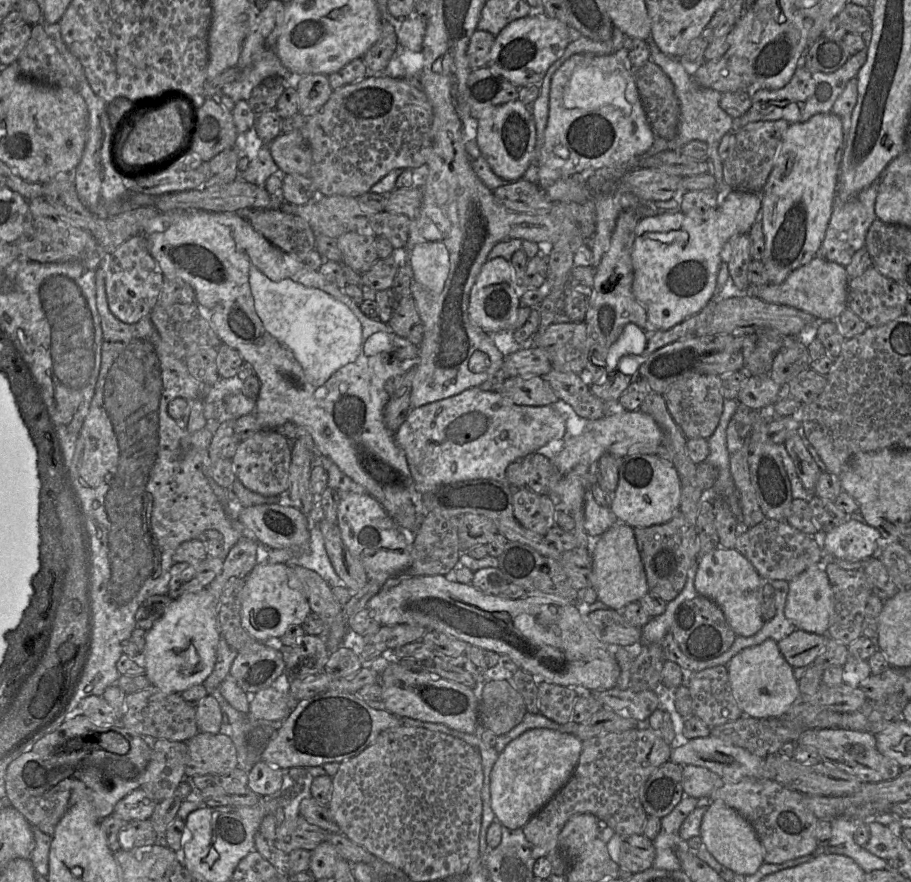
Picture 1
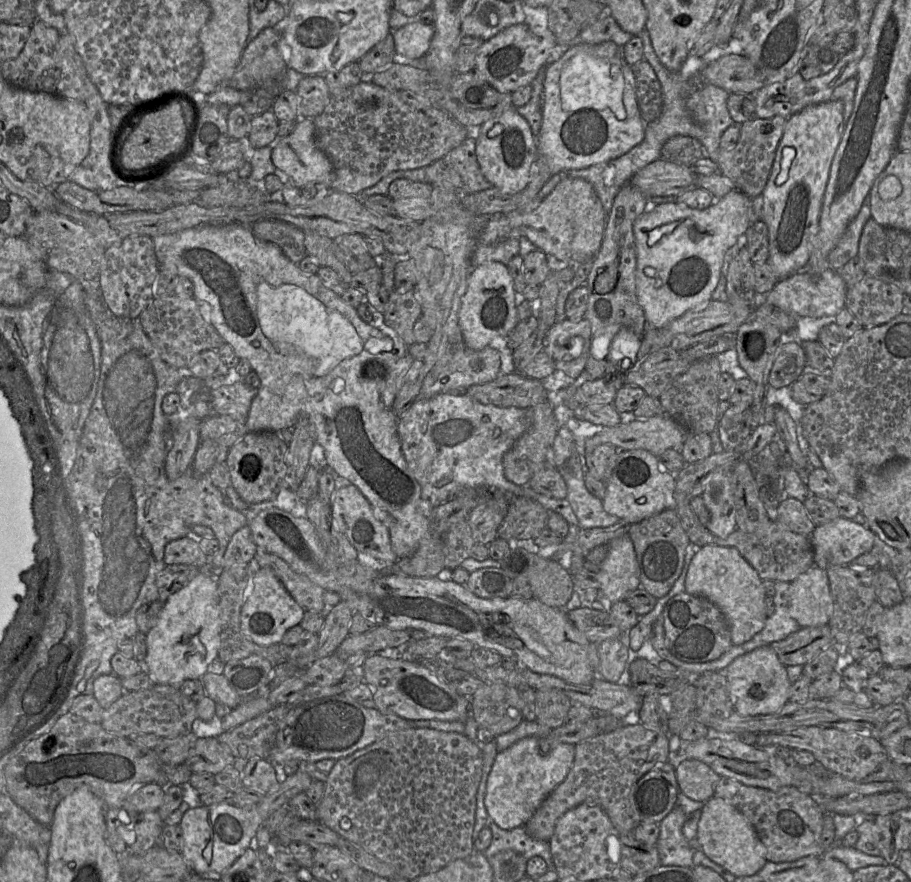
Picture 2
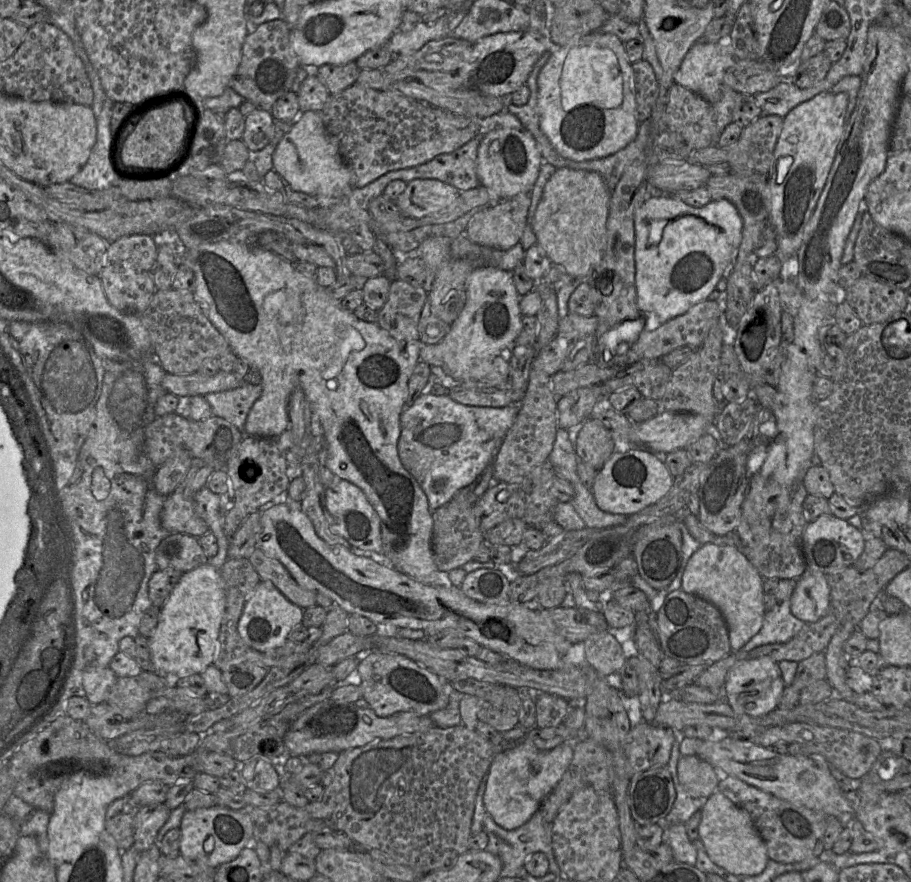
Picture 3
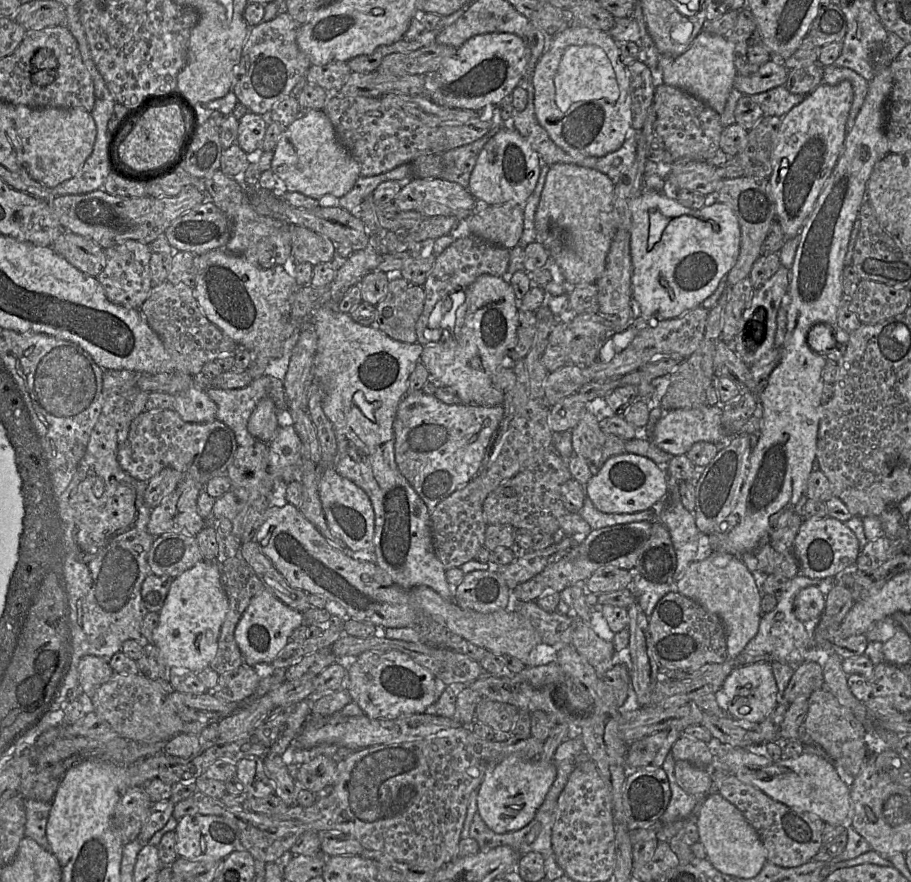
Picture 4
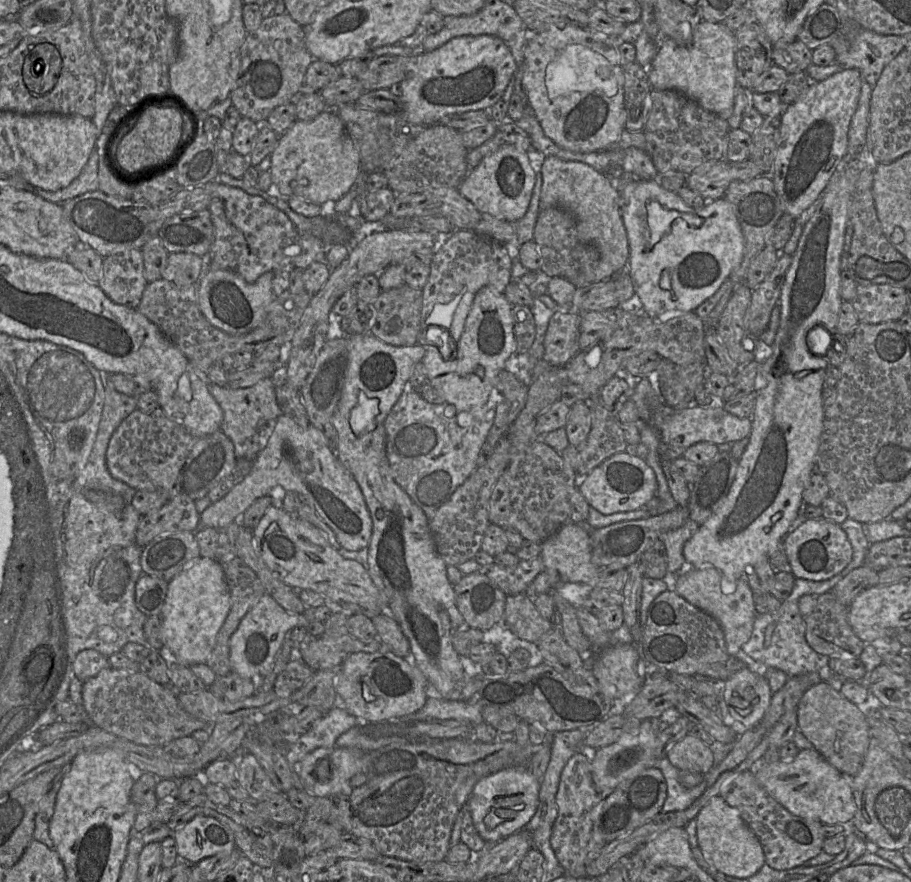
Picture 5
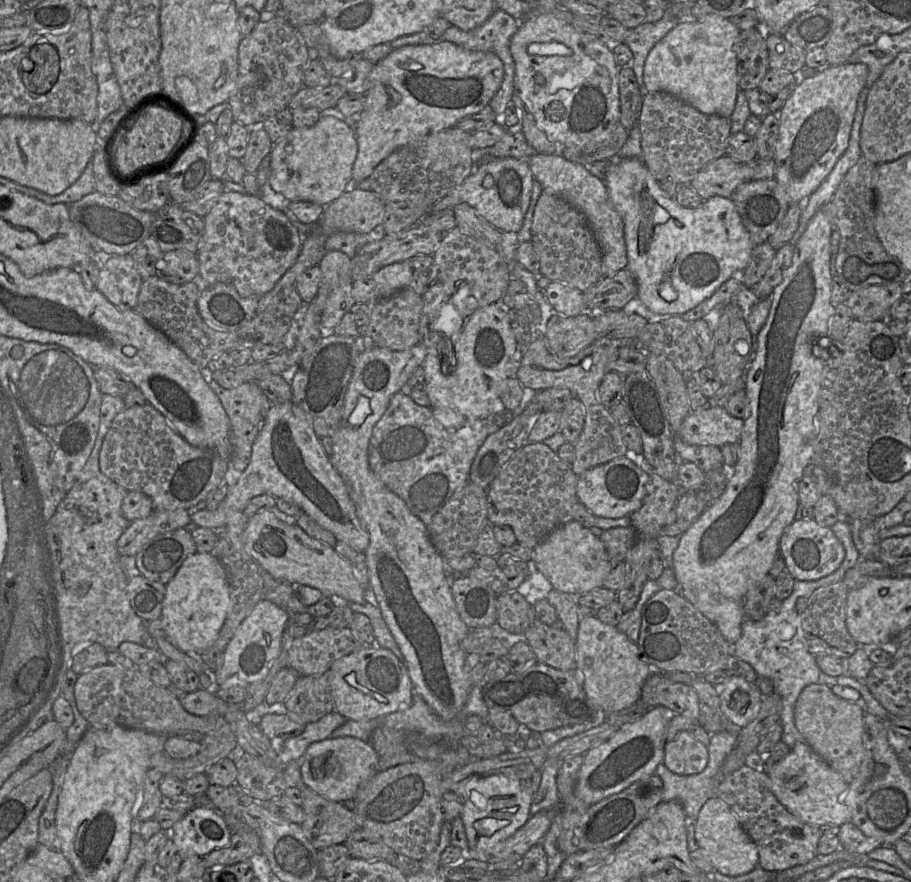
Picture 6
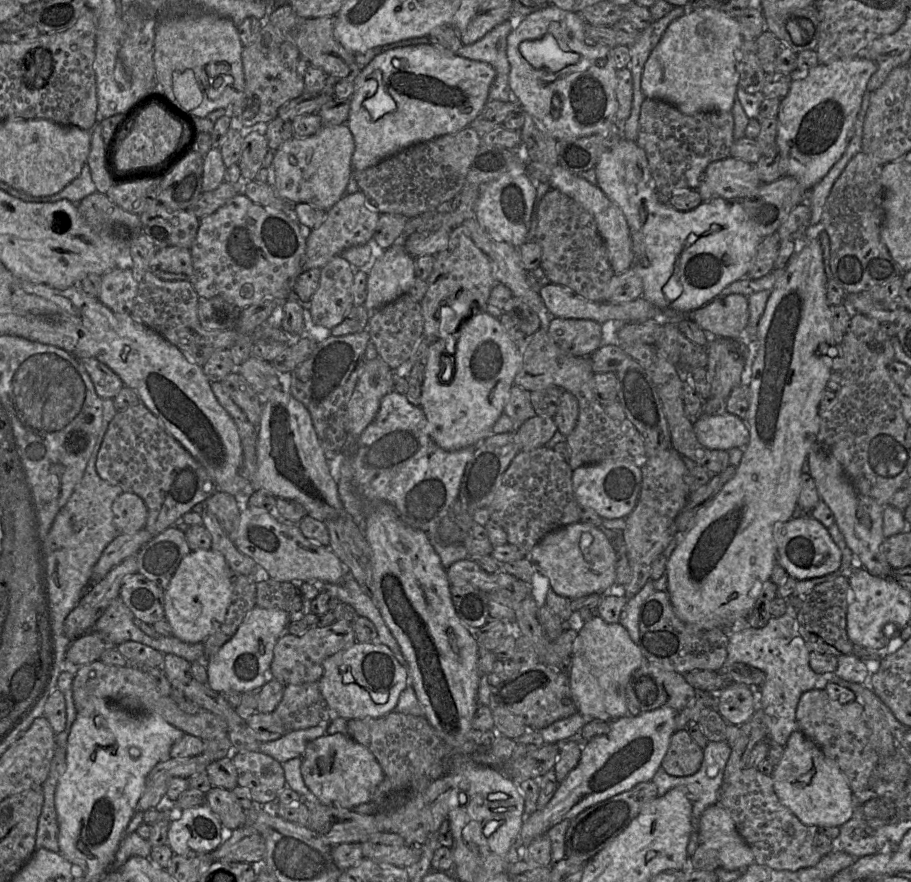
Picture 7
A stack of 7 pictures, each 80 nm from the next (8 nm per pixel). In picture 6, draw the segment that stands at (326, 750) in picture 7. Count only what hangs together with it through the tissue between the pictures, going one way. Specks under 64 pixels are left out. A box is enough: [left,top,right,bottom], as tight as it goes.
[300,737,379,803]

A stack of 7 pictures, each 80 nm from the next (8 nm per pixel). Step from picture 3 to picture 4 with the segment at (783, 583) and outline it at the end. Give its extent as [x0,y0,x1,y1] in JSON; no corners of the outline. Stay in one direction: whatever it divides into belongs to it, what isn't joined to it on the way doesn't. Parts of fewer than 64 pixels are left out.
[744,564,857,667]

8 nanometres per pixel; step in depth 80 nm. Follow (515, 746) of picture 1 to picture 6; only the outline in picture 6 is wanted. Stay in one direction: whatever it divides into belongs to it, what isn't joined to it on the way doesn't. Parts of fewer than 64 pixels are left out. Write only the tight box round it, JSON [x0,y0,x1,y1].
[461,775,534,856]

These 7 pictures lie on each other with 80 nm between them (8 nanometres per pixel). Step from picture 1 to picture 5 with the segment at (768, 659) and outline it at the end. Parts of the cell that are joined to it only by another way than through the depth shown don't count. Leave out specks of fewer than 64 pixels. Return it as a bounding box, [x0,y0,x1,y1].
[721,667,773,728]

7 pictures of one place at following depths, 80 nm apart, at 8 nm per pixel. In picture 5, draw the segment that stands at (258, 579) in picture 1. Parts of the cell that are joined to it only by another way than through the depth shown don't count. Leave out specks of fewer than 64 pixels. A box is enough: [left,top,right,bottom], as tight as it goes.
[230,593,310,679]

